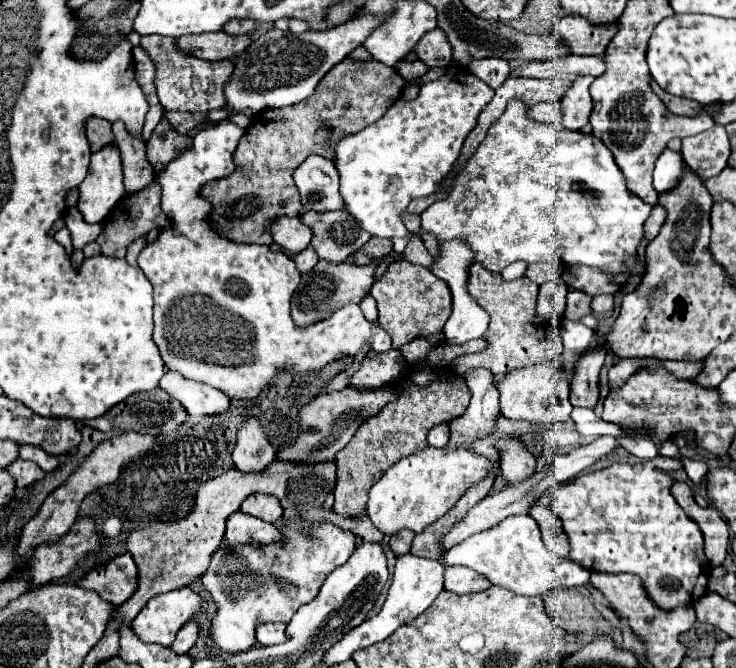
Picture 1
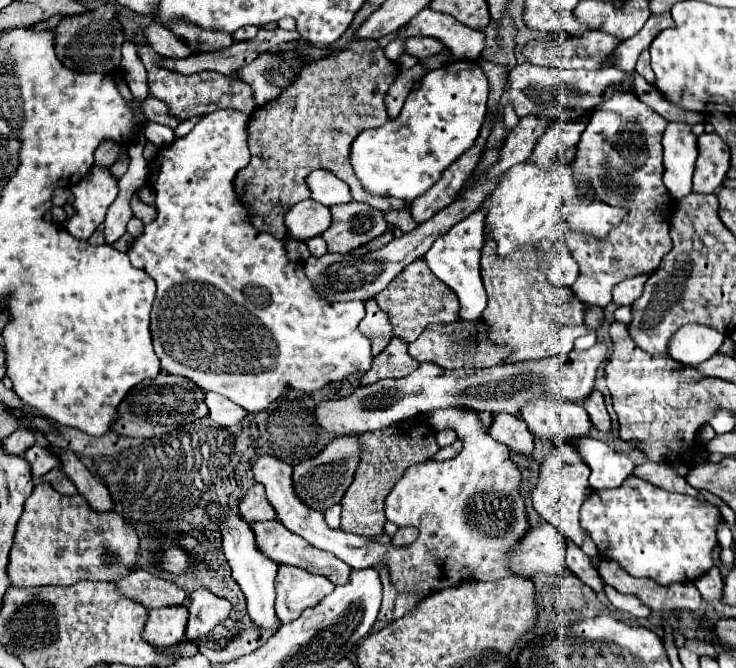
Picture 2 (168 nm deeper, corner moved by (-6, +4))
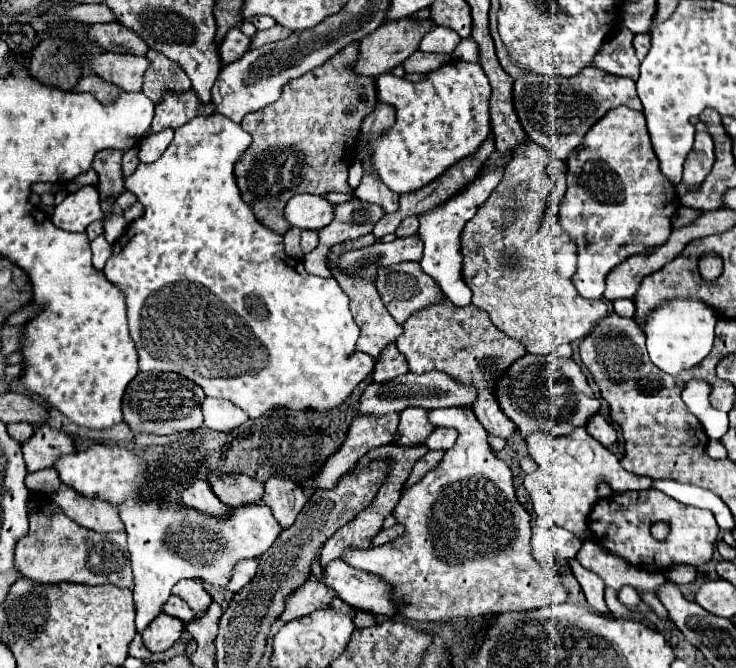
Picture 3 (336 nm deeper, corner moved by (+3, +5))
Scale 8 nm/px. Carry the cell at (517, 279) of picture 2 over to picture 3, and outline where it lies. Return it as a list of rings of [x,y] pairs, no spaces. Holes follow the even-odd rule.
[[[528,140],[520,148],[514,150],[512,160],[504,168],[504,178],[496,186],[496,190],[490,194],[490,198],[484,202],[484,206],[478,210],[478,214],[464,226],[462,230],[462,254],[464,254],[464,280],[468,282],[472,290],[472,304],[480,310],[486,310],[490,314],[492,324],[508,334],[510,338],[524,344],[528,354],[550,354],[564,342],[578,342],[584,340],[592,328],[608,316],[608,306],[604,300],[588,300],[578,294],[578,290],[572,286],[572,280],[560,278],[558,274],[540,274],[530,268],[524,268],[524,260],[520,256],[524,254],[524,240],[530,240],[536,236],[540,228],[540,218],[544,216],[546,198],[550,190],[554,188],[552,178],[546,172],[546,166],[554,162],[548,148],[542,148],[540,144]],[[500,208],[518,208],[516,222],[510,224],[506,230],[502,230],[502,216]]]

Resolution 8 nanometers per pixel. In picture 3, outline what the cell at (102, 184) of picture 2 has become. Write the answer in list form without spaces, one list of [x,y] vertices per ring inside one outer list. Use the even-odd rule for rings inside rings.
[[[82,186],[70,192],[52,214],[52,224],[66,232],[84,232],[88,224],[104,218],[100,210],[100,192],[96,186]]]

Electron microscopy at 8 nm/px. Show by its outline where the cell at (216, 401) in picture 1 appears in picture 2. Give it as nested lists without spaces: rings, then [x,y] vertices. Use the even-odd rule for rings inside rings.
[[[207,393],[205,403],[209,407],[209,417],[221,425],[221,427],[233,427],[237,423],[241,423],[241,419],[245,419],[247,411],[239,405],[235,405],[233,401],[229,401],[223,395],[217,393]]]

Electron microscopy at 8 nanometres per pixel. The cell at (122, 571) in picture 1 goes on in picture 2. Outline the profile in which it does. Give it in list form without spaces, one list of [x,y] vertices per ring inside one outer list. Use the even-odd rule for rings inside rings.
[[[137,567],[131,575],[119,579],[115,585],[125,597],[135,599],[147,609],[177,607],[177,605],[185,605],[187,599],[187,593],[179,589],[175,583],[165,581],[141,567]]]

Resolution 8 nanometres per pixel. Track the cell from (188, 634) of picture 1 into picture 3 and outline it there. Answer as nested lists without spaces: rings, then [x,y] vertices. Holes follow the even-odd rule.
[[[180,580],[174,586],[172,594],[180,596],[182,600],[186,600],[186,604],[192,608],[196,620],[200,620],[208,612],[210,604],[212,604],[210,594],[202,588],[202,584],[198,580]]]

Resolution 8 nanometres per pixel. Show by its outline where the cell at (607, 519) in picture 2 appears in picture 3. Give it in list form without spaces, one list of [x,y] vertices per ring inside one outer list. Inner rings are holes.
[[[654,488],[628,490],[616,494],[616,498],[610,496],[598,500],[588,516],[588,530],[592,530],[594,542],[604,546],[608,552],[648,572],[664,572],[668,568],[684,566],[684,564],[698,568],[710,562],[720,532],[716,518],[710,510],[700,510],[682,504]],[[658,520],[670,524],[670,534],[662,542],[650,536],[650,526]]]

